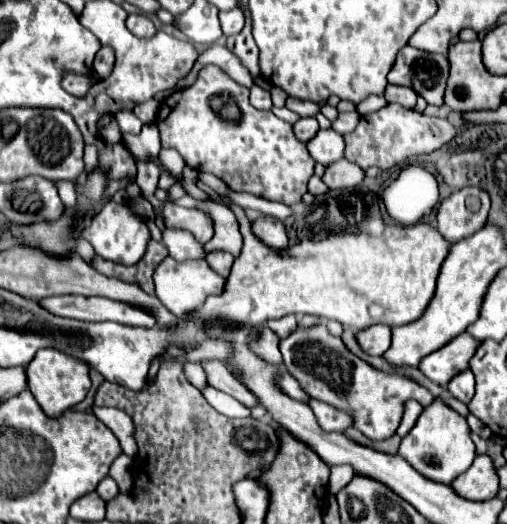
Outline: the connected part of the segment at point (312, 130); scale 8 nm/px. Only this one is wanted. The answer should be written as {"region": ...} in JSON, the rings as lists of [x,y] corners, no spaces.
{"region":[[[300,118],[296,124],[294,124],[294,134],[300,142],[308,142],[310,138],[314,138],[318,132],[318,122],[316,118]]]}

